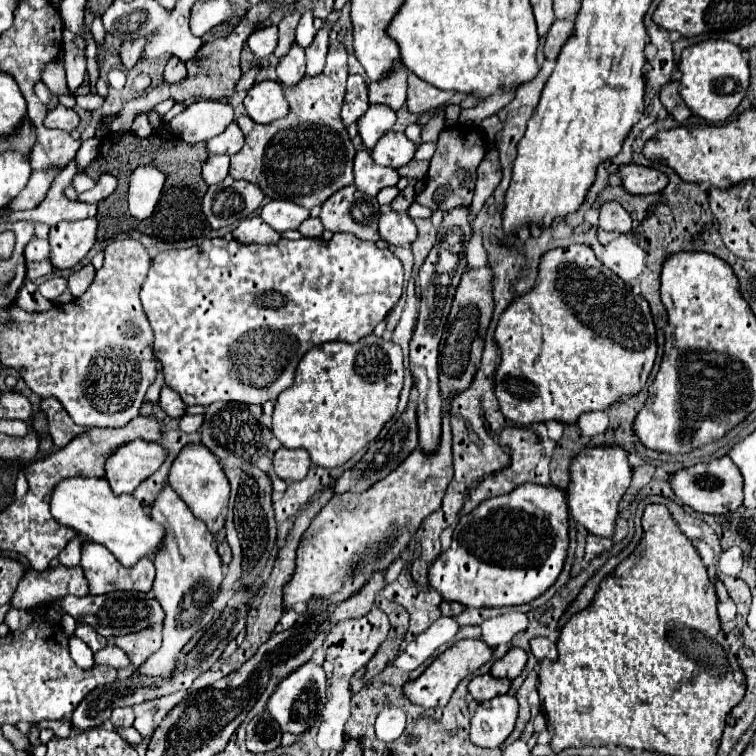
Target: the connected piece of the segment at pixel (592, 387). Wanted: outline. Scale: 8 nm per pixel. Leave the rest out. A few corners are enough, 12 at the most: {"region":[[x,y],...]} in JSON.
{"region":[[586,244],[542,256],[500,316],[496,398],[518,426],[636,396],[644,296]]}

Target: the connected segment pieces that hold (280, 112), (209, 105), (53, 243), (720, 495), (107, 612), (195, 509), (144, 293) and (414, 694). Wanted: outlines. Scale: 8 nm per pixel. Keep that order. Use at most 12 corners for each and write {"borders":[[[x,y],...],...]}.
{"borders":[[[262,80],[244,98],[254,122],[288,114],[282,84]],[[196,100],[170,126],[198,144],[222,134],[232,106]],[[96,218],[50,228],[50,264],[74,268],[96,242]],[[728,456],[670,476],[682,504],[702,514],[744,504],[742,474]],[[146,592],[66,596],[62,610],[114,640],[162,628]],[[204,444],[180,450],[168,484],[212,534],[230,484]],[[334,234],[160,252],[140,300],[184,404],[264,404],[358,342],[402,262]],[[482,640],[446,648],[404,694],[444,706],[458,682],[492,658]]]}

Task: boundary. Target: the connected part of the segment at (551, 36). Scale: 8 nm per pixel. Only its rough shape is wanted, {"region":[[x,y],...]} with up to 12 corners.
{"region":[[556,20],[546,34],[546,60],[556,62],[574,22]]}

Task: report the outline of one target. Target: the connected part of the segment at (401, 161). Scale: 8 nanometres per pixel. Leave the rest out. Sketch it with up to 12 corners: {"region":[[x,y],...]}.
{"region":[[402,132],[376,142],[372,158],[400,168],[414,158],[416,146]]}

